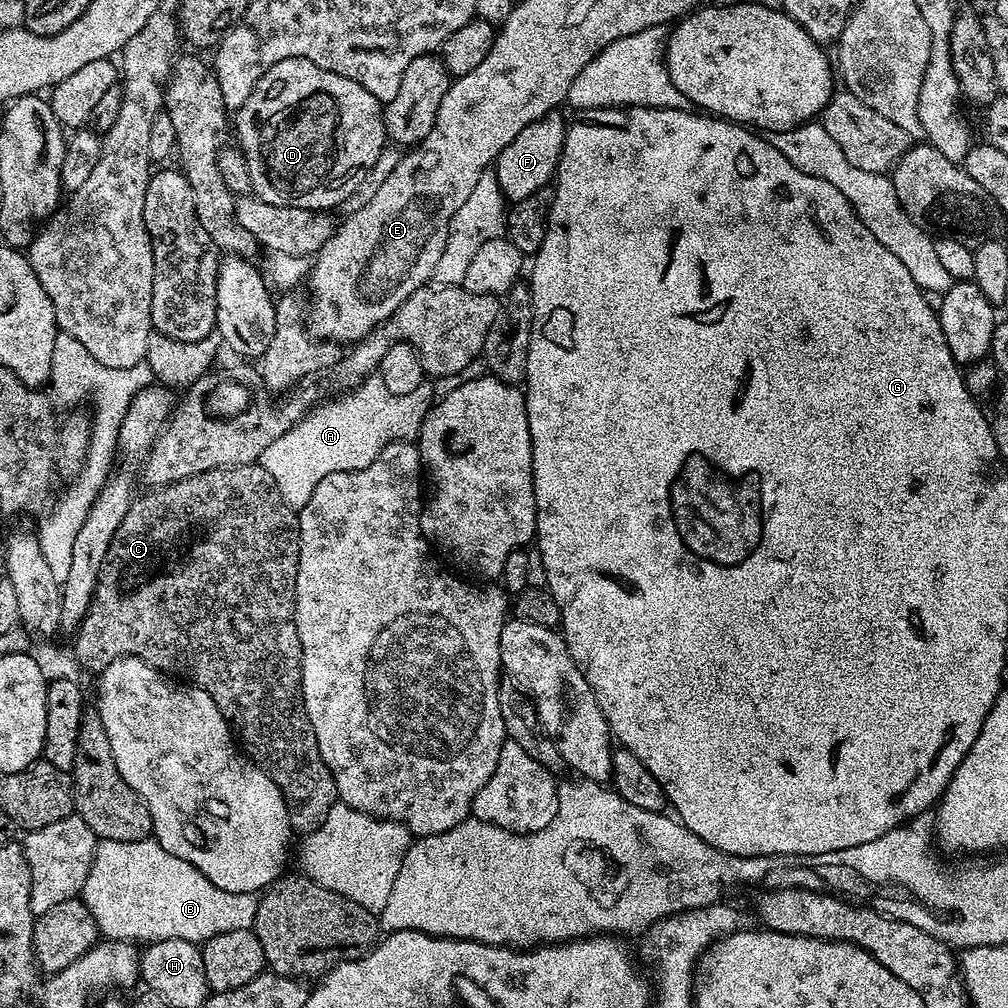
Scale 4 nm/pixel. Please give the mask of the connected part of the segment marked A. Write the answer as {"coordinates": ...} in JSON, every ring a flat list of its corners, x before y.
{"coordinates":[[379,374,367,376,348,390,353,392,348,392,337,400,328,400,325,404,317,403,307,416,303,416,293,428,286,430,282,438,266,446,258,463,266,470,266,474,270,474,270,478,274,478,276,489,282,494,284,501,294,510,302,509,306,506,306,502,310,502,310,494,314,494,314,486,318,486,322,478,330,474,353,472,370,466,370,462,374,462,380,451,390,443,415,441,420,435,422,422,434,403,430,384,422,383,418,386,418,390,413,390,411,394,399,396,390,394,390,390,386,390,386,382,382,382]]}

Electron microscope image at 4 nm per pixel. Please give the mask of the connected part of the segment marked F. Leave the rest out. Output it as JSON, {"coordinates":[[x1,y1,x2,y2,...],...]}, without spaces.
{"coordinates":[[559,111,547,112,542,118,530,122,530,126,523,128,518,138,514,138,510,146,506,146,506,150,497,154,494,171,505,201,515,202,530,198,534,190,549,187,550,181,556,175,556,163,560,161,564,145,566,120,560,115]]}

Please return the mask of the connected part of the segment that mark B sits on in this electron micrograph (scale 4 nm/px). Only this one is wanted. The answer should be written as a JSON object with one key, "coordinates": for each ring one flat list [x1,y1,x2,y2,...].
{"coordinates":[[149,838,138,842,100,840,82,899,109,940,185,940,200,946,218,934,252,928,259,897,252,892,218,890,202,870,174,858,170,850,162,850,156,839]]}

